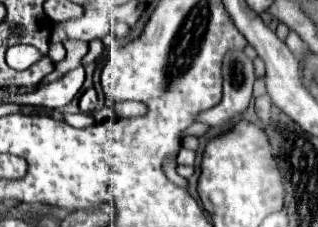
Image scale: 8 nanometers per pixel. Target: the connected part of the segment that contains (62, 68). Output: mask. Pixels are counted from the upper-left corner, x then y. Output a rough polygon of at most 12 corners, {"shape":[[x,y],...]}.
{"shape":[[64,40],[66,58],[42,84],[58,80],[64,72],[80,66],[88,42]]}

